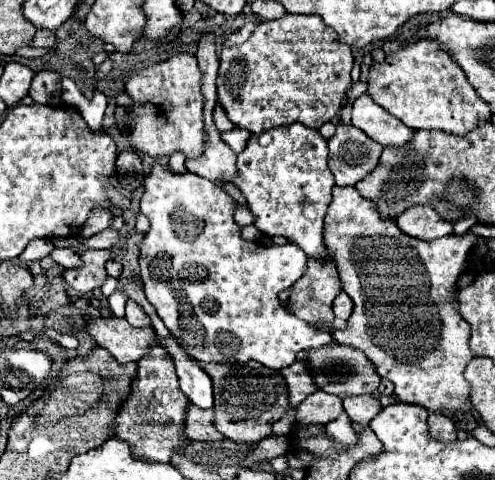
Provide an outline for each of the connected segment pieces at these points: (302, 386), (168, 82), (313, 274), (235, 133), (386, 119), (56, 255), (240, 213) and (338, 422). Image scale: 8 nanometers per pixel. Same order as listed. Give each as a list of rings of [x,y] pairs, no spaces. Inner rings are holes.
[[[307,361],[291,363],[287,369],[281,371],[281,375],[285,377],[285,381],[289,385],[289,399],[291,399],[293,411],[307,395],[317,391],[317,385],[313,383],[313,377],[309,373],[309,363]]]
[[[179,53],[165,63],[151,65],[125,83],[127,95],[135,101],[133,109],[129,111],[127,123],[131,125],[131,147],[139,153],[149,157],[169,157],[175,151],[183,151],[185,157],[199,157],[203,149],[203,141],[207,139],[205,125],[203,125],[203,95],[201,95],[201,69],[197,61],[189,53]]]
[[[329,253],[327,265],[319,265],[319,261],[309,261],[307,273],[293,285],[289,309],[309,325],[331,331],[333,321],[331,303],[339,293],[341,281],[337,275],[335,261],[331,259]]]
[[[233,127],[231,131],[227,131],[227,133],[221,133],[221,137],[223,137],[223,141],[233,149],[233,151],[243,151],[245,149],[245,145],[247,145],[247,141],[249,141],[249,137],[251,137],[251,133],[247,133],[245,129],[239,129],[239,127]]]
[[[367,93],[353,103],[353,125],[383,147],[403,147],[413,139],[413,129],[381,109]]]
[[[55,249],[55,251],[51,253],[51,259],[53,259],[55,263],[67,267],[67,269],[73,269],[73,267],[79,267],[79,265],[81,265],[81,261],[79,261],[81,257],[79,257],[75,251],[71,251],[71,249]]]
[[[236,206],[234,213],[235,222],[240,226],[244,227],[247,225],[252,225],[254,223],[254,217],[251,211],[245,206]]]
[[[345,411],[335,421],[327,423],[323,427],[323,433],[327,433],[327,437],[333,443],[337,443],[339,447],[349,447],[349,445],[359,443],[359,437],[357,437],[357,431],[353,427],[353,421],[349,419],[349,415]]]

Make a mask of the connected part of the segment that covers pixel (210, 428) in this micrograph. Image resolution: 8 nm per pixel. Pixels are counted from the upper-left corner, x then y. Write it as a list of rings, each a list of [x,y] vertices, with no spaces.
[[[189,405],[185,421],[187,437],[193,441],[223,441],[225,435],[215,429],[213,421],[215,421],[213,409],[199,409],[195,405]]]

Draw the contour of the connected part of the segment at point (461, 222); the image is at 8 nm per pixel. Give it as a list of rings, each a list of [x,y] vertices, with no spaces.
[[[461,215],[455,223],[453,223],[453,233],[455,235],[463,235],[467,229],[471,229],[477,223],[477,219],[473,215]]]

